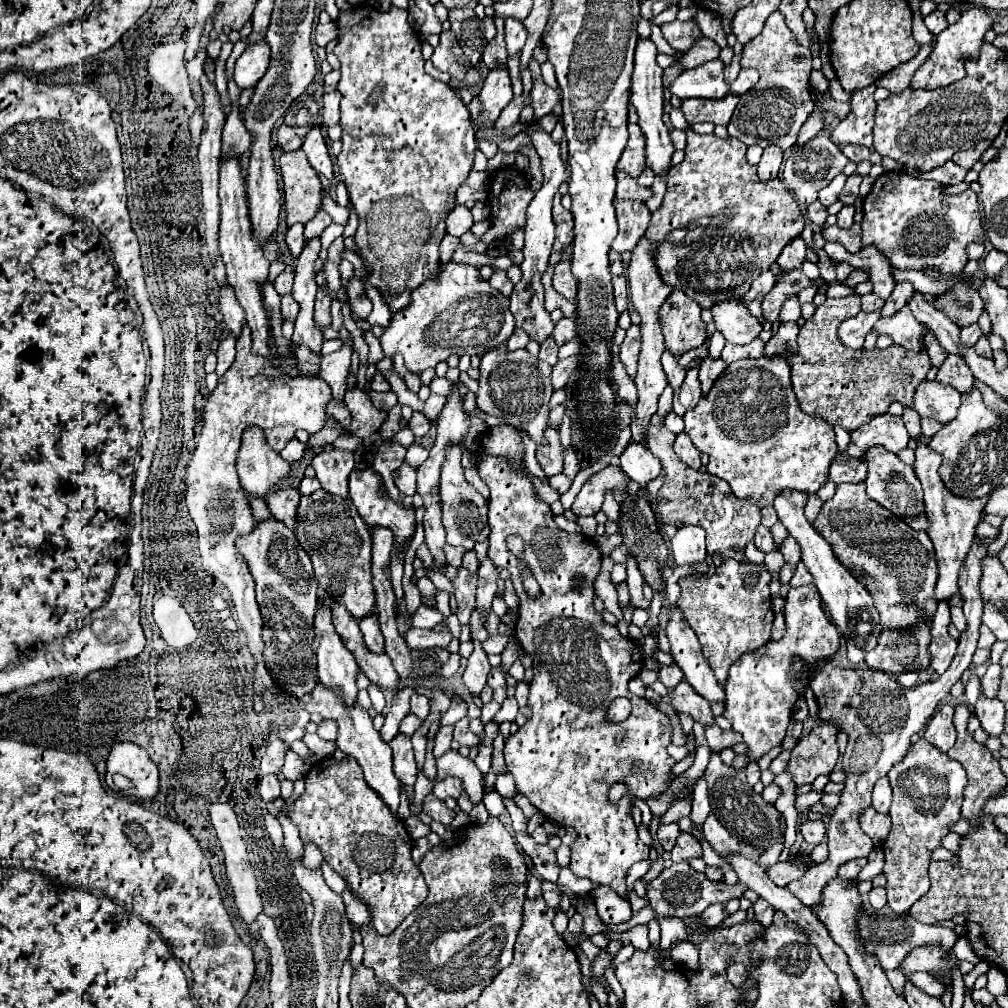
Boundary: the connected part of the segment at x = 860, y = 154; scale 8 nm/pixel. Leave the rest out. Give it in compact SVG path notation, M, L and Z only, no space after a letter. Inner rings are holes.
M847 146L847 148L841 148L841 152L853 160L853 162L861 162L861 160L871 160L871 150L869 148L859 148L859 146Z

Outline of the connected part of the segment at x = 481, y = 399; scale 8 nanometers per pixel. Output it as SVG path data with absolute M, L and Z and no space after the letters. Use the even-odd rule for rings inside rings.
M499 346L487 352L485 356L481 356L479 372L481 372L481 378L479 378L481 388L477 396L479 408L485 414L507 418L511 426L523 426L527 434L539 444L547 428L549 398L553 394L551 366L547 362L541 362L537 356L533 358L527 350L509 352L507 348Z

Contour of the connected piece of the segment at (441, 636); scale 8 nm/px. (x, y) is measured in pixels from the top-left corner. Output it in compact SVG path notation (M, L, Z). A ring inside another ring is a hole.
M407 630L405 642L411 650L433 650L433 648L447 648L451 642L449 630L435 632L435 630Z

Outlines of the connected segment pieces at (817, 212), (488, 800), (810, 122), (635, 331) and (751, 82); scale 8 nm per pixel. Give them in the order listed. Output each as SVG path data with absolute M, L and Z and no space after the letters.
M817 200L817 202L813 202L813 204L807 206L807 216L809 216L809 220L815 226L821 228L825 224L825 220L827 220L827 208L823 208L823 204L819 204L819 200Z
M487 792L483 798L483 804L485 804L489 816L501 816L505 812L505 806L503 806L499 792Z
M819 110L813 111L809 118L806 120L806 122L803 124L803 126L801 127L801 130L799 131L798 134L796 145L803 146L803 144L806 144L809 140L816 137L816 135L823 128L823 126L824 121L823 117L820 116L820 111Z
M631 326L627 330L627 336L621 344L621 362L627 368L629 376L635 376L635 364L637 364L637 356L639 356L639 326Z
M741 70L737 80L731 84L731 92L737 96L743 96L747 90L751 90L759 80L759 72L757 70Z

